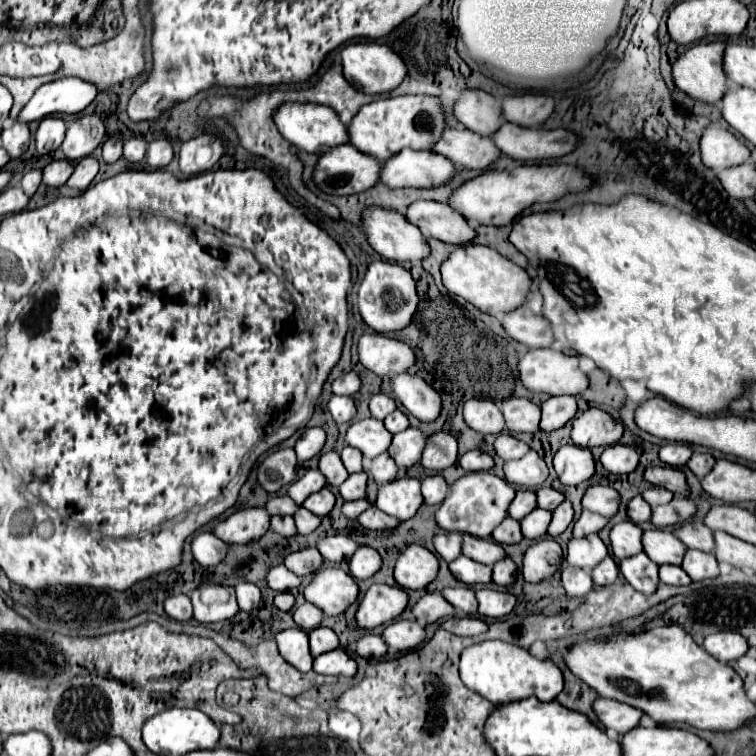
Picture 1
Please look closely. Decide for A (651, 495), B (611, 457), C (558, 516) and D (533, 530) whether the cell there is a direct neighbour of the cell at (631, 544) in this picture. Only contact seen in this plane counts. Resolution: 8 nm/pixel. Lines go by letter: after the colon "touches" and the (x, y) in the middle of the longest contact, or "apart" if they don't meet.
A: apart
B: apart
C: apart
D: apart

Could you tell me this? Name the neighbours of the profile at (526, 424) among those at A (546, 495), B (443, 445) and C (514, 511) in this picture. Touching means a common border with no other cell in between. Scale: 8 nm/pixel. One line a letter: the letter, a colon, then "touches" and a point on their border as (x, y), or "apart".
A: apart
B: apart
C: apart

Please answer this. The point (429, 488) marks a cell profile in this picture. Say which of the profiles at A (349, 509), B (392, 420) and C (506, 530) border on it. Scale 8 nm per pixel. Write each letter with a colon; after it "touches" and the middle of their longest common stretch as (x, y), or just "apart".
A: apart
B: apart
C: apart

